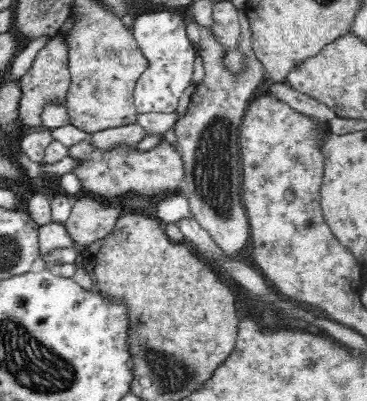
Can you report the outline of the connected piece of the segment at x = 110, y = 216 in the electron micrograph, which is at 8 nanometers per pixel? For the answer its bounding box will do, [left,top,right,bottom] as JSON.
[65,192,125,246]

